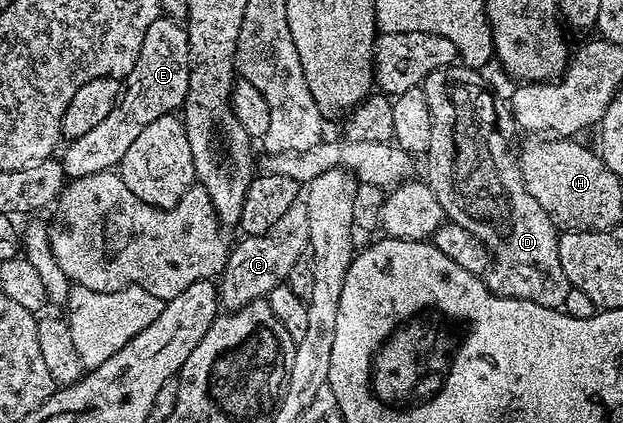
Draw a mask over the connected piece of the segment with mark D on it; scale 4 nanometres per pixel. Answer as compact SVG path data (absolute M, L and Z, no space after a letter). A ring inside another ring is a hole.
M454 64L439 68L425 77L423 89L431 112L431 144L423 155L424 181L431 192L435 192L435 200L439 200L439 208L443 208L448 221L459 224L459 228L467 232L473 228L472 232L483 236L490 256L483 281L494 296L527 300L537 307L561 310L571 295L571 287L567 272L563 272L563 264L559 264L558 227L553 225L551 216L539 208L535 196L527 192L518 159L505 151L505 138L497 127L497 102L481 76L464 64Z

